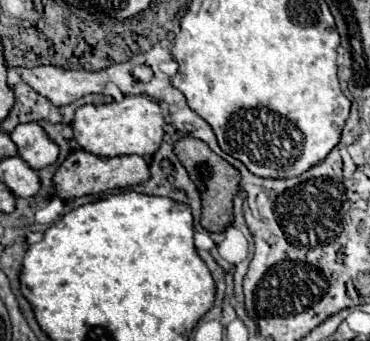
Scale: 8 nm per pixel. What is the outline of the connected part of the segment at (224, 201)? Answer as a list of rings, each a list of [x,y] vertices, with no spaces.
[[[188,135],[182,137],[180,141],[176,141],[174,151],[202,193],[202,219],[200,219],[202,227],[212,233],[222,233],[226,227],[230,227],[230,223],[234,219],[232,199],[240,191],[240,187],[238,187],[240,171],[236,167],[232,167],[226,159],[216,155],[204,141],[200,141],[196,137],[188,137]]]

